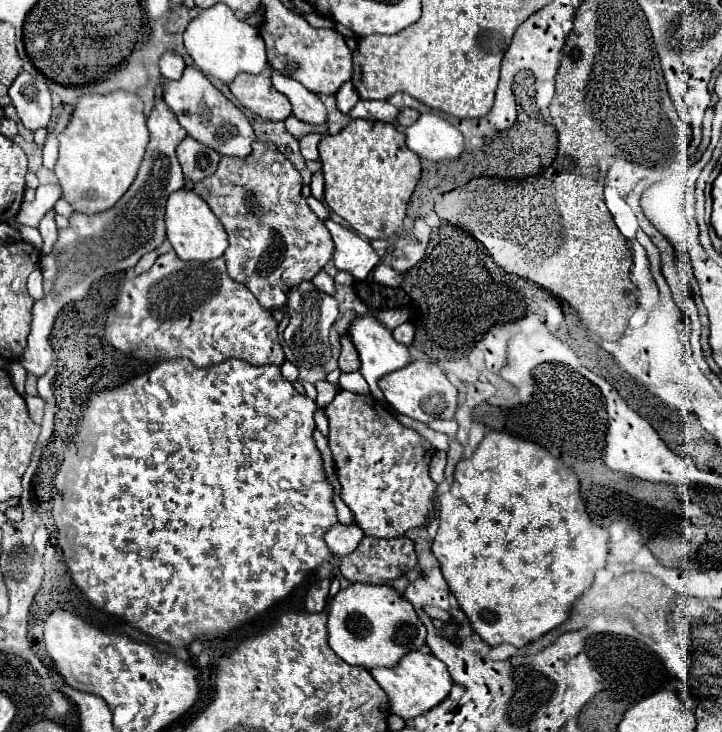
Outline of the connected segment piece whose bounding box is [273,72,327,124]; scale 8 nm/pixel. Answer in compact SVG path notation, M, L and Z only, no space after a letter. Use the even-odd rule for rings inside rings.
M273 72L273 86L285 94L293 106L293 116L307 124L323 124L327 120L327 110L319 96L311 94L303 84L293 78L287 78L279 72Z

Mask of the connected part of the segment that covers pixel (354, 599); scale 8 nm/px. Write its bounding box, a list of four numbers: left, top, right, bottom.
[329,584,425,670]

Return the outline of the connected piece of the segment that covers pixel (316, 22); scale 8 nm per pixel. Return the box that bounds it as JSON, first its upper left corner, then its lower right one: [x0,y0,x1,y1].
[304,12,335,28]

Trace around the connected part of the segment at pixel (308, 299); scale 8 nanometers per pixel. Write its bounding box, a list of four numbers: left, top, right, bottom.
[285,282,339,368]

